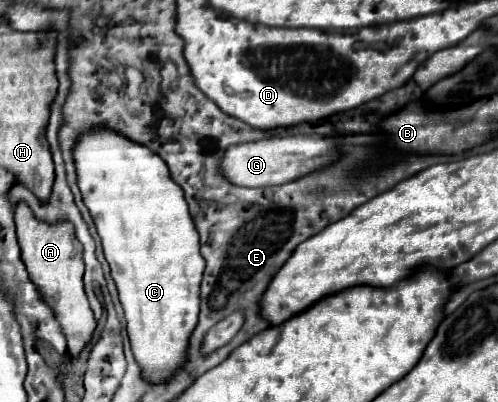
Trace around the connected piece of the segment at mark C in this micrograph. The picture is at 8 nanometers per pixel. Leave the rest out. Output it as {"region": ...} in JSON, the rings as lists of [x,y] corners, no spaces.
{"region":[[[92,129],[92,133],[84,133],[84,137],[80,137],[76,143],[74,161],[78,187],[98,227],[104,255],[110,263],[112,279],[116,281],[120,293],[134,357],[144,369],[142,373],[148,377],[148,381],[164,383],[166,377],[170,377],[176,367],[186,361],[188,339],[198,321],[200,281],[204,273],[204,257],[200,255],[198,233],[188,213],[184,193],[170,179],[168,167],[160,157],[156,157],[156,153],[110,129]]]}

